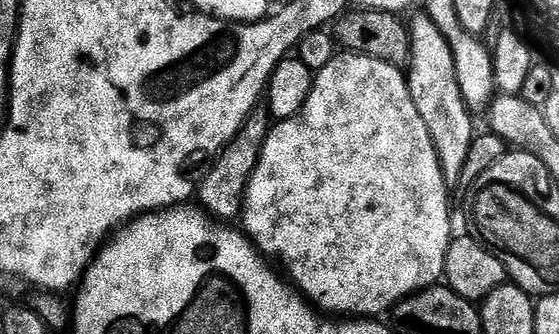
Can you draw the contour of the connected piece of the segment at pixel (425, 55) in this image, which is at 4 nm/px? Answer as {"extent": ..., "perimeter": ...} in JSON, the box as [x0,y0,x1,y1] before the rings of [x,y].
{"extent":[406,18,474,186],"perimeter":[[[422,18],[422,26],[410,26],[410,35],[412,59],[406,72],[408,89],[412,92],[414,106],[418,106],[418,114],[422,114],[422,122],[426,122],[426,130],[430,130],[444,180],[449,186],[456,186],[460,184],[462,168],[466,166],[466,154],[470,154],[474,117],[464,105],[452,51],[438,26],[434,26],[432,20]]]}

